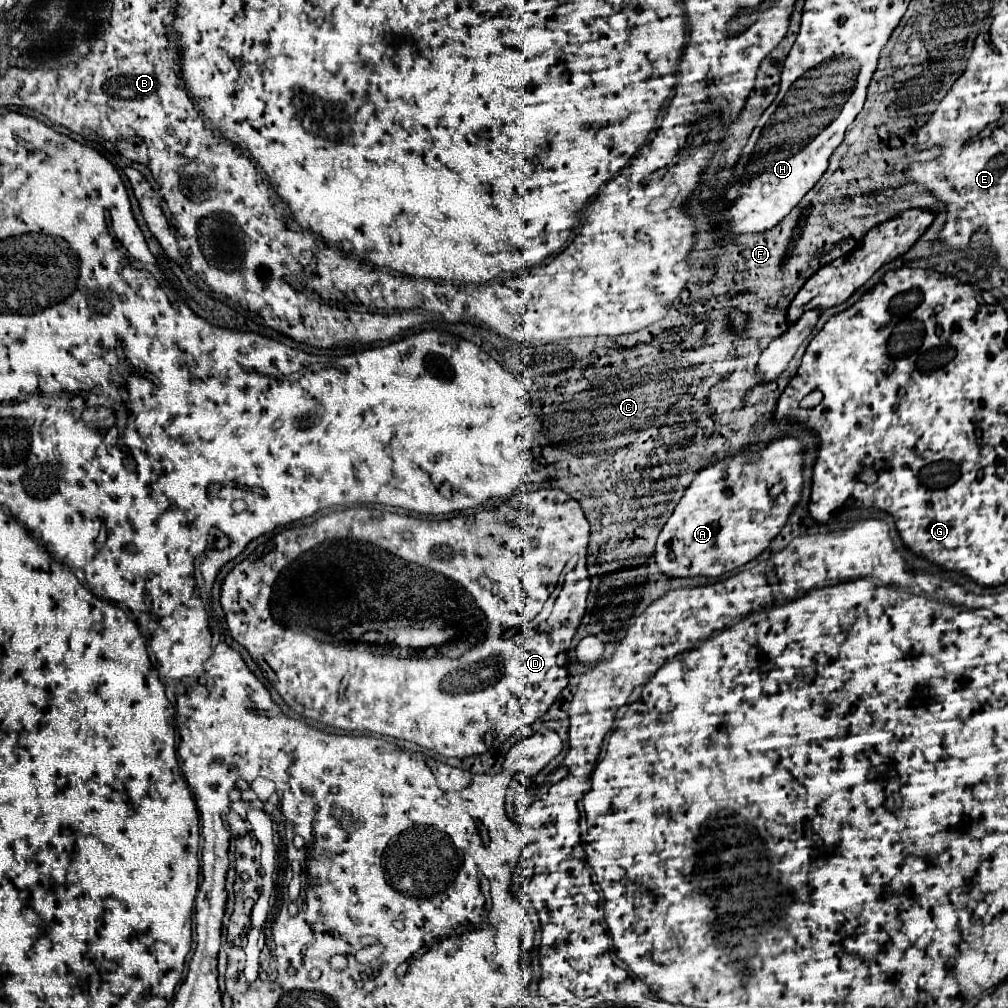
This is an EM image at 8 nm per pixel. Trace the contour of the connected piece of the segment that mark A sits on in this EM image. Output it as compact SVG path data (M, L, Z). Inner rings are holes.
M781 439L751 459L737 455L701 469L657 537L653 557L661 573L667 577L719 577L765 551L785 525L793 505L799 501L803 485L801 453L803 445L797 439Z

